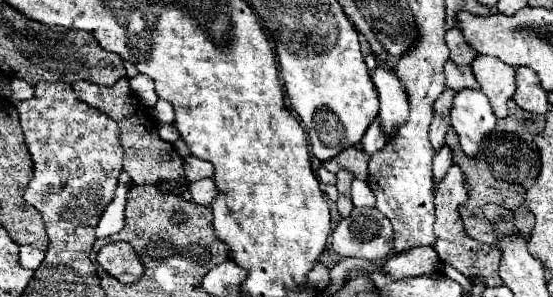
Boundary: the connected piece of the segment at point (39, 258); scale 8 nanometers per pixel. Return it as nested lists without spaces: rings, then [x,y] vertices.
[[[19,246],[19,266],[29,268],[29,270],[37,270],[39,264],[43,262],[45,252],[41,252],[35,246]]]

